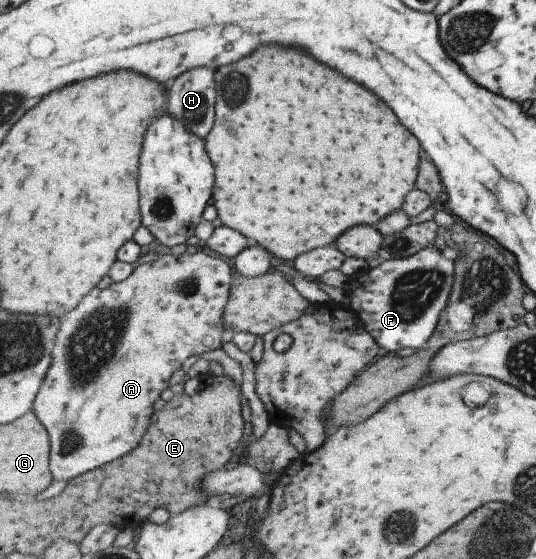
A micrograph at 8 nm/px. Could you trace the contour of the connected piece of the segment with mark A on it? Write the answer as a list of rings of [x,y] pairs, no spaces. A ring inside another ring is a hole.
[[[197,250],[197,252],[188,254],[183,253],[180,256],[174,256],[170,253],[160,256],[156,261],[150,261],[140,264],[128,279],[118,283],[113,282],[112,287],[108,289],[97,289],[90,291],[80,306],[76,310],[62,315],[61,330],[58,333],[57,343],[54,345],[53,365],[49,369],[45,382],[42,384],[41,391],[35,399],[33,410],[45,424],[49,431],[51,439],[51,462],[50,471],[54,481],[70,481],[80,477],[89,471],[96,470],[99,467],[112,463],[140,447],[142,439],[150,431],[152,425],[152,416],[156,413],[154,402],[160,399],[160,393],[170,387],[172,375],[179,369],[182,369],[182,363],[190,357],[205,355],[210,351],[216,351],[222,347],[222,335],[224,335],[224,319],[227,306],[229,305],[229,296],[233,279],[236,277],[236,271],[226,261],[220,257],[214,257],[206,251]]]

